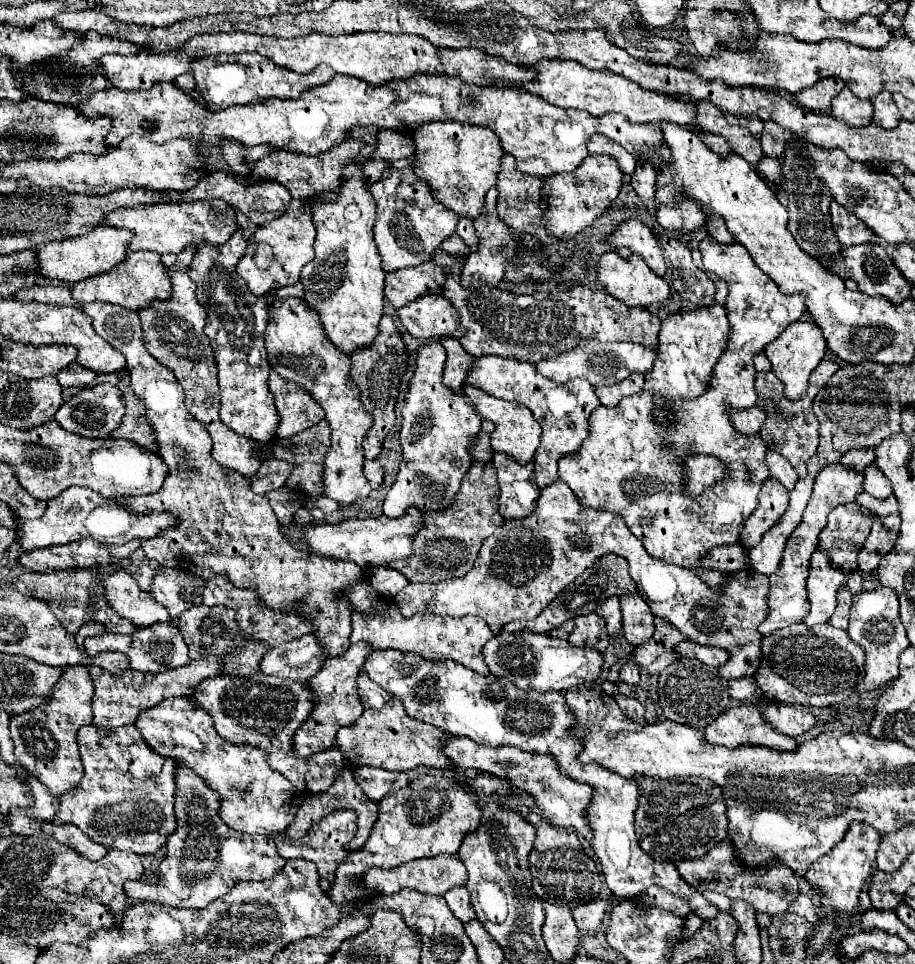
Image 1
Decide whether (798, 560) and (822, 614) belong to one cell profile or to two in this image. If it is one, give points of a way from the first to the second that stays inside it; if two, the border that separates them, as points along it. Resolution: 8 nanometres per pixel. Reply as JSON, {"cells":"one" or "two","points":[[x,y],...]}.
{"cells":"two","points":[[803,621],[810,613],[811,606],[807,597],[806,586],[810,560],[812,554],[817,551]]}

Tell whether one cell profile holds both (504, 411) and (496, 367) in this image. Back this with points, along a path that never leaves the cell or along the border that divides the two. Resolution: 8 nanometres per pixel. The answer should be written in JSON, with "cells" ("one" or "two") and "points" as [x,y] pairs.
{"cells":"two","points":[[465,385],[481,388],[490,396],[494,396],[494,398],[522,404],[522,406],[525,406],[532,412],[540,428]]}

